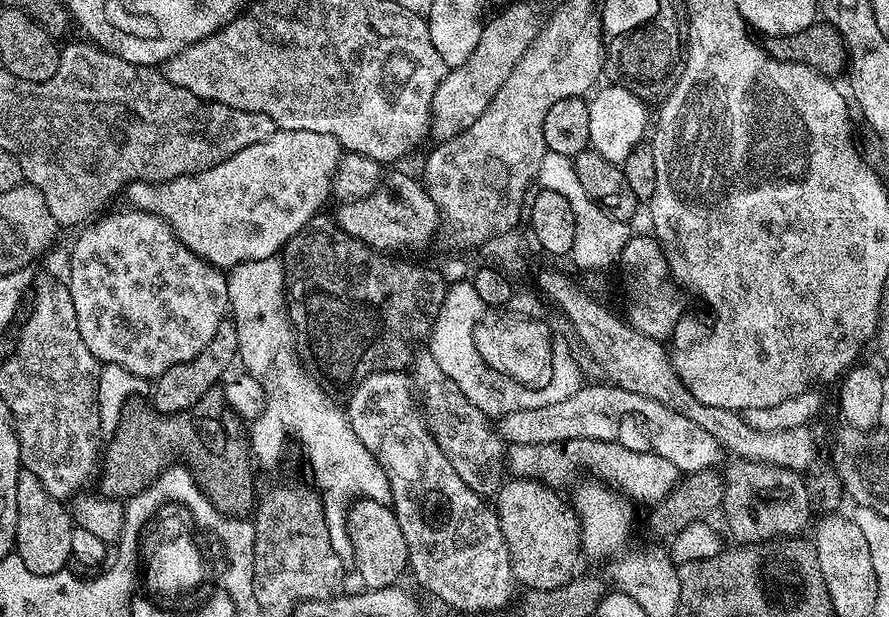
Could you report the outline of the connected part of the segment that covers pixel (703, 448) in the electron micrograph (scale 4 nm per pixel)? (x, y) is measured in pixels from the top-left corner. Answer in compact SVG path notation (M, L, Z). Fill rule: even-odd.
M611 382L603 383L585 383L574 394L570 394L570 398L566 402L554 402L550 406L538 406L530 410L514 410L495 421L494 427L496 432L505 445L508 446L518 443L564 444L565 442L580 439L615 441L620 436L618 435L620 423L623 422L624 417L634 414L648 424L648 428L651 431L651 449L656 451L658 455L661 455L662 458L666 458L667 461L674 462L674 466L677 467L681 474L701 472L707 468L715 469L717 467L716 463L723 457L725 458L726 452L721 447L721 444L712 438L706 430L702 430L702 426L690 422L690 418L686 418L682 414L662 406L662 402L654 402L654 398L646 398L642 394L634 394L630 390L622 390Z

